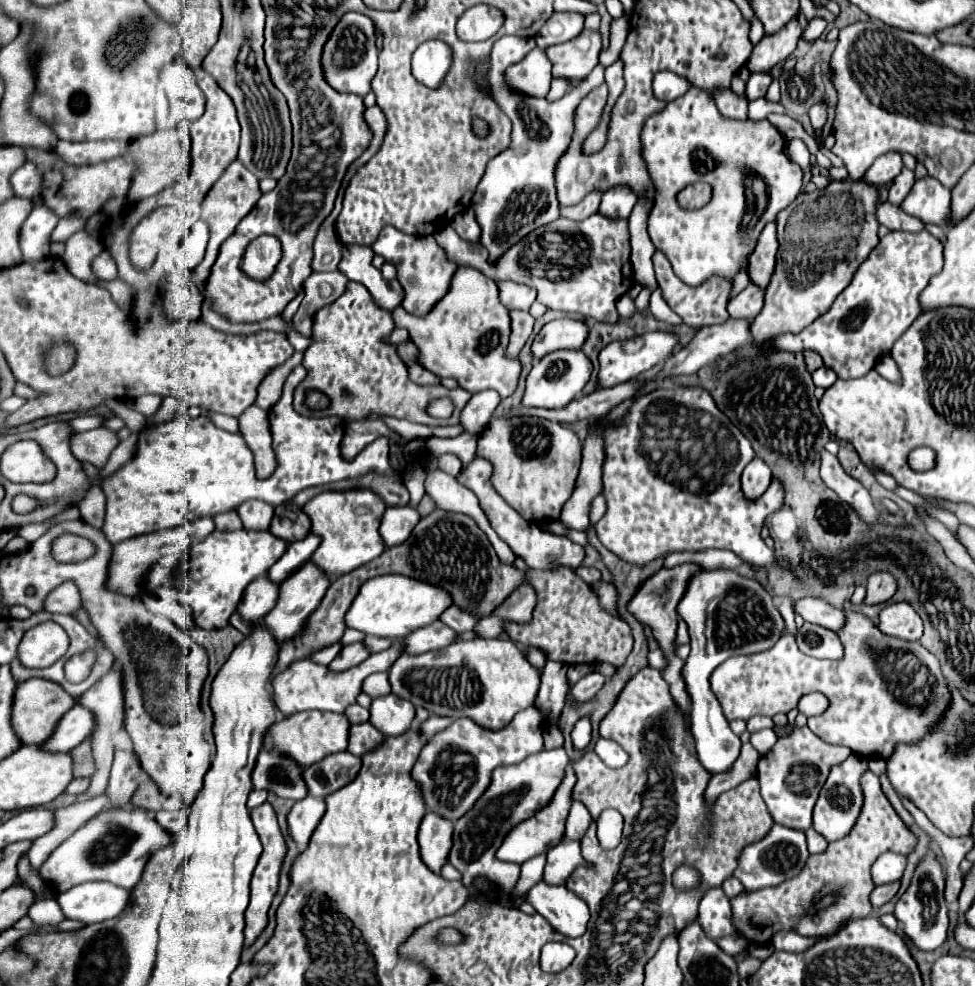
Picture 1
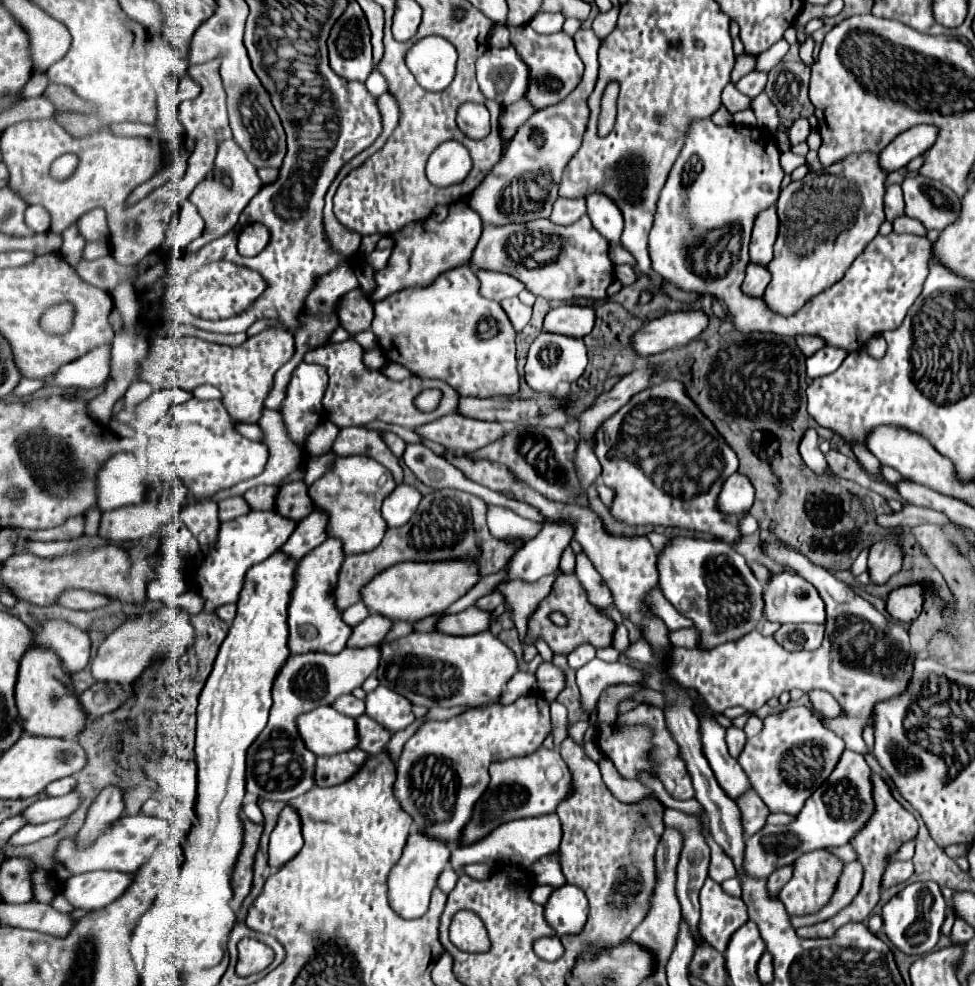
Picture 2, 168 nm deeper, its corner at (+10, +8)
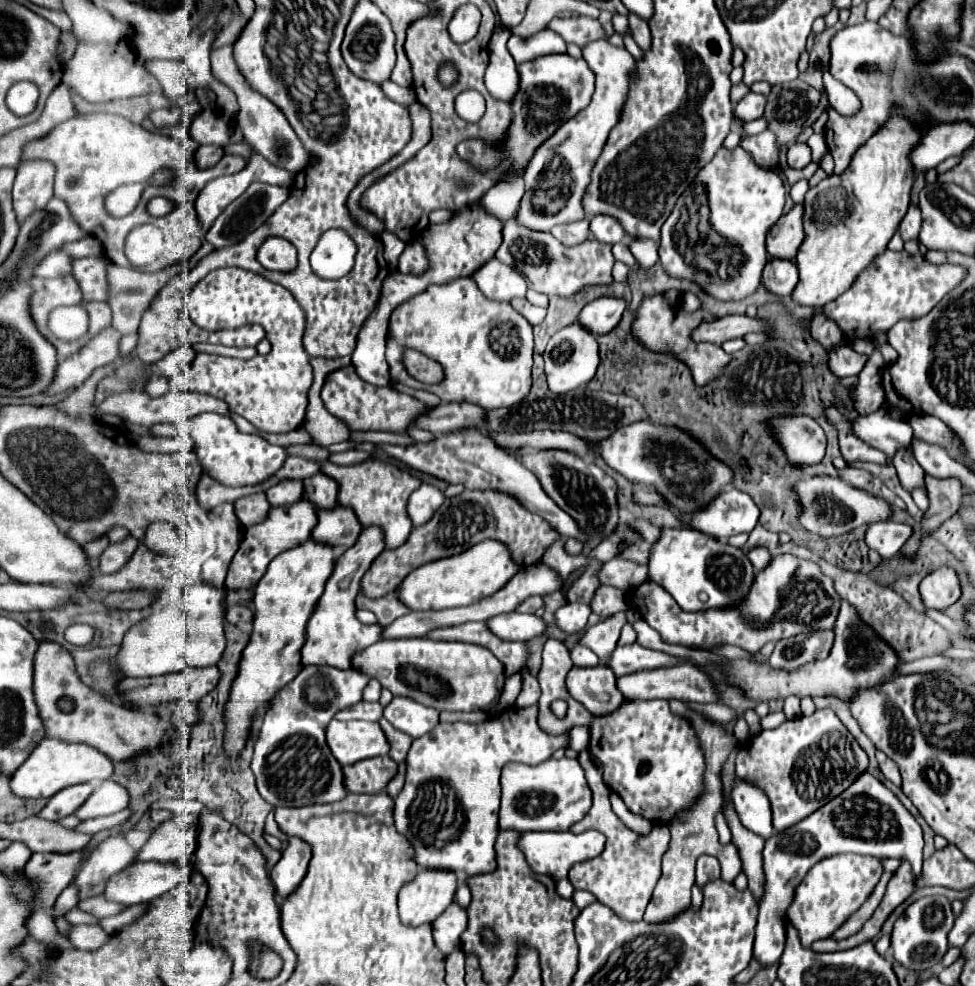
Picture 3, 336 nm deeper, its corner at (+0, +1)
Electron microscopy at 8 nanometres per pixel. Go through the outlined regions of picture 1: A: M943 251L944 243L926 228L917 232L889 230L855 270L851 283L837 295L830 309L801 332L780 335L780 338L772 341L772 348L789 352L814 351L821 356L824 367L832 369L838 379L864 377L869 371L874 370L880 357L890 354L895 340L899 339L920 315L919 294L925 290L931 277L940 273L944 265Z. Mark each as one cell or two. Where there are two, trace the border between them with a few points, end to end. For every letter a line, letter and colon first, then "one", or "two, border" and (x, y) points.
A: one

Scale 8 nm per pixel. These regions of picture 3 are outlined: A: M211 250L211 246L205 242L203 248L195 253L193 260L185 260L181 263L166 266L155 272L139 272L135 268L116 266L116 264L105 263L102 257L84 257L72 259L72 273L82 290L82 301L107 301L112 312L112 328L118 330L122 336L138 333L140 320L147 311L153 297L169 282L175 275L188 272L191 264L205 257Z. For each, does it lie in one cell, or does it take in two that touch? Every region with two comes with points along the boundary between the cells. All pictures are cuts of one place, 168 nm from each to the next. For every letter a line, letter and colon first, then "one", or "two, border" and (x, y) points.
A: two, border (108, 263), (105, 273), (109, 289), (107, 301)

